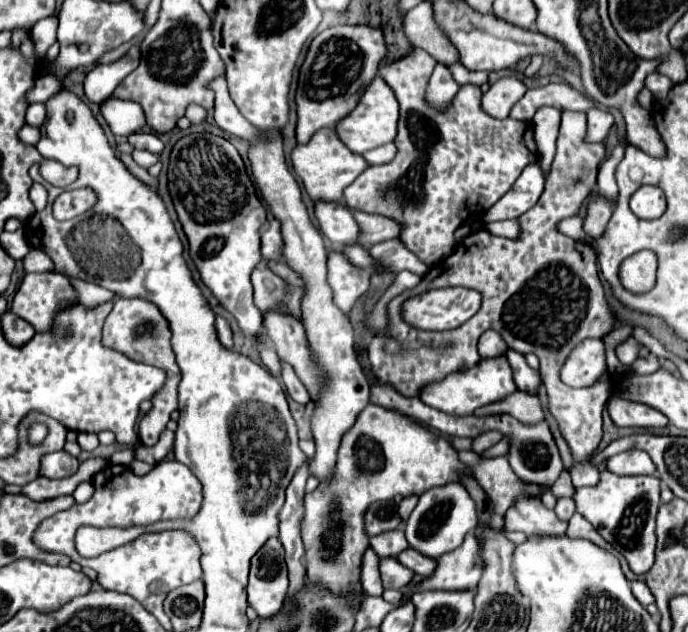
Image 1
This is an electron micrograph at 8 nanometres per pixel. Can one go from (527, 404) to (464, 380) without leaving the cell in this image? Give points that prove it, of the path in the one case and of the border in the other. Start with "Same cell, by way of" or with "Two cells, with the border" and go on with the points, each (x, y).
Two cells, with the border (481, 407), (500, 401), (501, 399), (504, 399), (505, 397), (512, 395), (515, 391), (518, 390)

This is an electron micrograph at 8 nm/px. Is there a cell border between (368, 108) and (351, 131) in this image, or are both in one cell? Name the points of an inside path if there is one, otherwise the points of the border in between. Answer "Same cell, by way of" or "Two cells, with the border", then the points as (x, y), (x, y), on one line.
Same cell, by way of (364, 123)

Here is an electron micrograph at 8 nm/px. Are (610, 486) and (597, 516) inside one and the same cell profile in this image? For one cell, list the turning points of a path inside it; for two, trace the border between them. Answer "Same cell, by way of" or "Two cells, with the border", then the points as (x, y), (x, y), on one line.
Same cell, by way of (609, 502)

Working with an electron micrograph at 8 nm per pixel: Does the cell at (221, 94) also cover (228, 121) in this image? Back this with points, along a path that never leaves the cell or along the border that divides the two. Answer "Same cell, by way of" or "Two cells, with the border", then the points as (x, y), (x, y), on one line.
Same cell, by way of (221, 111)

